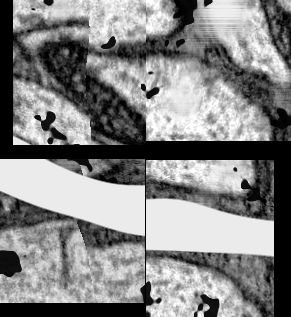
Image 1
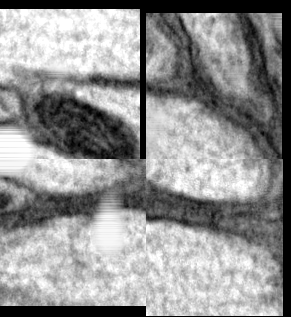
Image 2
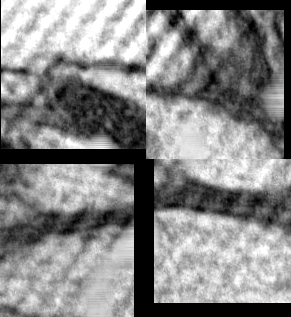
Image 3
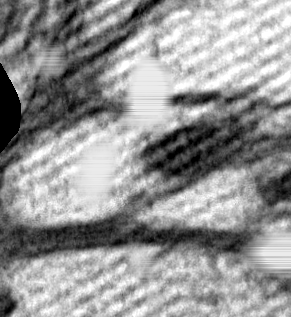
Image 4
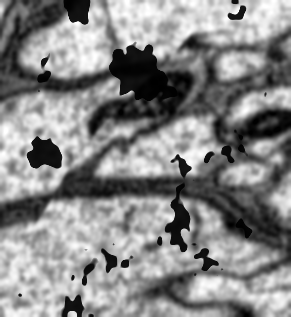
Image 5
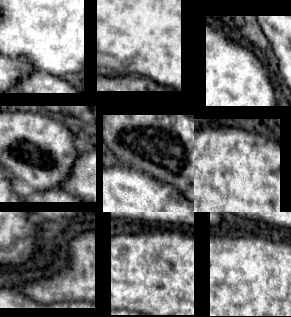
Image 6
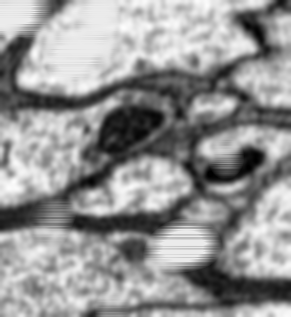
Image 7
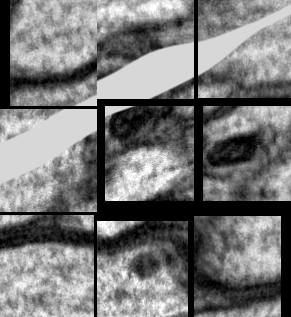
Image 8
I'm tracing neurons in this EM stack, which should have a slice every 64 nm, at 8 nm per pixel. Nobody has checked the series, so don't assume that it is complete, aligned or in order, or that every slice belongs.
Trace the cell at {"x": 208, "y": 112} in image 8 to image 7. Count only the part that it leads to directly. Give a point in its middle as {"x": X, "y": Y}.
{"x": 206, "y": 108}

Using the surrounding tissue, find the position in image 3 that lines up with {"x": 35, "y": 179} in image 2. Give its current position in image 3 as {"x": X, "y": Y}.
{"x": 23, "y": 196}

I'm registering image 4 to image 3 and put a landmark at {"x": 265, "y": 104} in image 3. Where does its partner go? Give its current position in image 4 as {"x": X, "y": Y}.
{"x": 39, "y": 112}

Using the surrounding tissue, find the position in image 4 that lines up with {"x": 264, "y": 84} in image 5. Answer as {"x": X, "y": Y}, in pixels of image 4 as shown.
{"x": 289, "y": 143}

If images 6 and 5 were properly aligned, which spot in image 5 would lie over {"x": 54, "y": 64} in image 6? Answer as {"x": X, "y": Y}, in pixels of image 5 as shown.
{"x": 218, "y": 39}

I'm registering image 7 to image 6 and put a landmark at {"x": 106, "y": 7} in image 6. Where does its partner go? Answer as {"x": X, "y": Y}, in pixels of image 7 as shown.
{"x": 175, "y": 14}

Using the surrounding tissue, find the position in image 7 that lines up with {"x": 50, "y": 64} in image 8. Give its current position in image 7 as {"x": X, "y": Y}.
{"x": 57, "y": 91}

